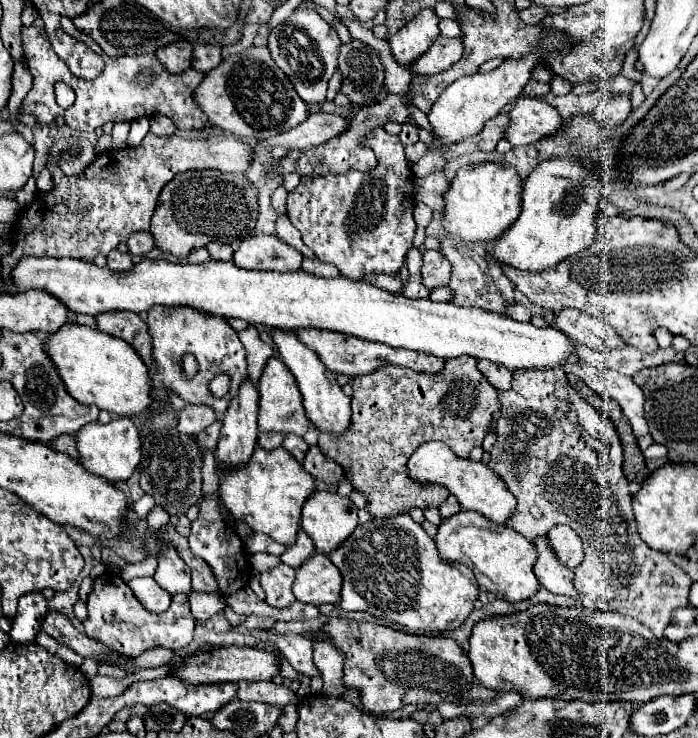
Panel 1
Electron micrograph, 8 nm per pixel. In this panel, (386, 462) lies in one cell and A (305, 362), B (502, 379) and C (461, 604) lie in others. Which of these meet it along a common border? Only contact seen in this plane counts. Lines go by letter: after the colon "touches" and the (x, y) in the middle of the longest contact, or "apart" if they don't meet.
A: touches (349, 422)
B: touches (486, 377)
C: touches (390, 515)

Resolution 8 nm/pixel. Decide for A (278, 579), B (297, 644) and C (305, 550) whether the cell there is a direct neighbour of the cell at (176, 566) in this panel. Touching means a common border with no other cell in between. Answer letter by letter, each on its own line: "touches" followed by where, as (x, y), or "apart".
A: apart
B: apart
C: apart

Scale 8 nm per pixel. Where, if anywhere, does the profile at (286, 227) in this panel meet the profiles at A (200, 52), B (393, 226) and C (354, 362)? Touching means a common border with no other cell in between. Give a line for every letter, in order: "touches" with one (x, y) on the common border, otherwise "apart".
A: apart
B: touches (300, 235)
C: apart

